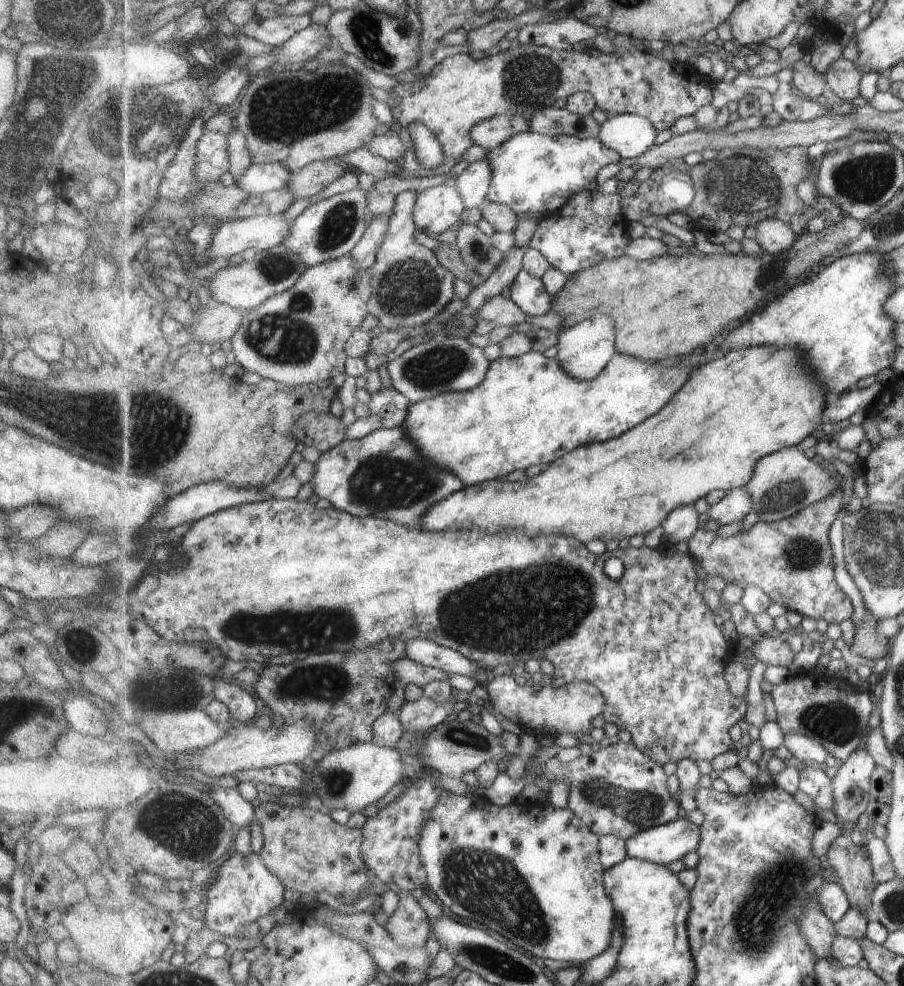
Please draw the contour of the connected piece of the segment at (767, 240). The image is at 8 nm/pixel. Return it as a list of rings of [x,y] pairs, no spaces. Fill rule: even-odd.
[[[780,219],[765,220],[756,229],[756,240],[764,251],[773,255],[788,252],[800,236],[790,224]]]

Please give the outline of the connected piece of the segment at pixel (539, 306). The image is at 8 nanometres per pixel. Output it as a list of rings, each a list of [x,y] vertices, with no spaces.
[[[524,269],[510,289],[513,299],[531,315],[552,312],[552,297],[542,277]]]

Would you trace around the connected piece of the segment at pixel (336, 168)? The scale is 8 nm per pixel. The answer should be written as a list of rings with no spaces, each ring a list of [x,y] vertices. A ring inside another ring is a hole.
[[[330,159],[312,162],[306,168],[295,171],[287,188],[291,188],[291,193],[297,200],[309,199],[320,194],[324,187],[334,184],[345,172],[352,172],[353,168],[346,163]]]

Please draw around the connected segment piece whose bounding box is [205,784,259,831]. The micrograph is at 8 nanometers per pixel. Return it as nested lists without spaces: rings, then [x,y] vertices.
[[[209,784],[208,786],[209,789],[205,793],[208,793],[222,807],[226,816],[239,828],[251,831],[249,826],[259,821],[257,808],[252,806],[252,801],[249,802],[240,794],[238,786],[231,788]]]

